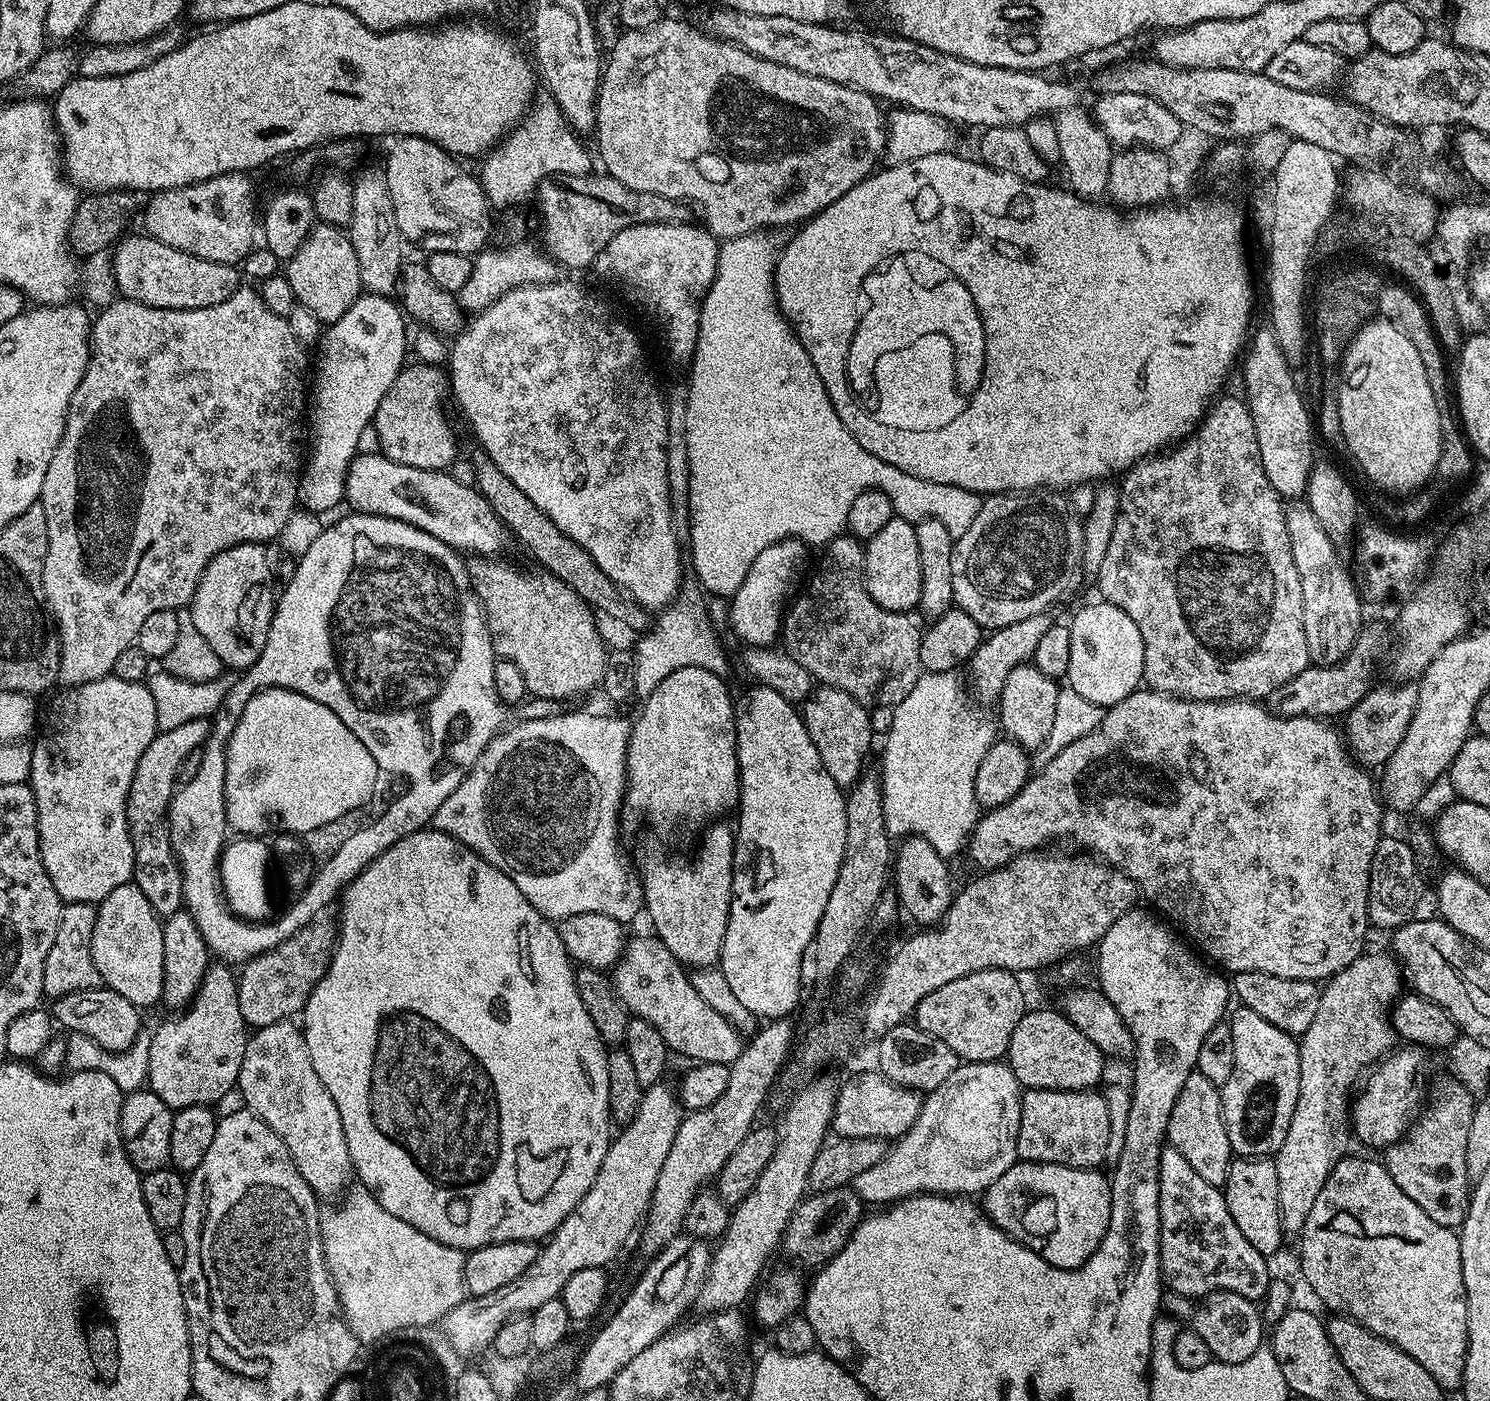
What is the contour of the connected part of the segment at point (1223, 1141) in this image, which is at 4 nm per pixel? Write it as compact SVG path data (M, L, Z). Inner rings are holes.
M1194 1071L1190 1078L1182 1085L1182 1094L1174 1102L1174 1110L1170 1110L1170 1122L1168 1123L1167 1143L1190 1162L1190 1166L1210 1186L1223 1189L1228 1171L1234 1159L1234 1153L1230 1146L1230 1138L1226 1134L1226 1122L1224 1111L1220 1101L1220 1088L1210 1078L1202 1073Z

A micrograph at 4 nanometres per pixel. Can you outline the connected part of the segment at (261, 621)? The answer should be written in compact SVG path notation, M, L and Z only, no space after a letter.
M239 544L230 550L222 550L222 554L208 563L192 595L190 611L194 626L198 634L210 642L210 650L218 654L228 670L254 666L270 634L274 611L274 568L268 565L264 550L264 544Z

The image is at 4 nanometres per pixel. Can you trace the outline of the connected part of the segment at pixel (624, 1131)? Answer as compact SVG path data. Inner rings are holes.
M661 1082L652 1084L644 1090L644 1097L636 1111L636 1117L623 1125L619 1130L620 1137L613 1139L608 1146L606 1158L602 1158L602 1166L596 1175L594 1186L578 1202L578 1206L571 1214L558 1225L556 1231L547 1237L546 1243L541 1247L534 1262L530 1262L530 1267L510 1286L502 1286L502 1290L494 1290L494 1294L485 1296L468 1296L461 1304L454 1306L450 1314L446 1314L442 1321L442 1331L446 1339L452 1344L452 1349L456 1351L457 1357L476 1356L479 1352L488 1352L492 1347L494 1338L506 1322L510 1322L516 1316L531 1314L538 1310L546 1302L557 1299L561 1290L570 1282L578 1270L590 1270L591 1268L604 1268L620 1252L620 1247L632 1236L632 1231L638 1228L643 1221L648 1204L652 1200L652 1191L658 1182L658 1174L662 1174L662 1162L666 1162L666 1156L670 1154L670 1148L674 1146L675 1135L678 1134L680 1123L686 1115L685 1109L680 1103L680 1097L675 1091L667 1088L667 1083Z

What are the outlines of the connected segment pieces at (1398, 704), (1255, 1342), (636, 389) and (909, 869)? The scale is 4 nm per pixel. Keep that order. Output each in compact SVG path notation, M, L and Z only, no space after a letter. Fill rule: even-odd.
M1392 683L1396 684L1390 685L1389 688L1373 687L1342 720L1342 735L1352 759L1369 769L1379 769L1388 763L1390 754L1394 754L1394 750L1398 748L1398 742L1402 742L1402 738L1406 736L1410 718L1414 718L1414 710L1418 706L1419 687L1415 683Z
M1211 1292L1193 1307L1190 1326L1210 1346L1213 1361L1221 1364L1246 1362L1266 1340L1266 1321L1261 1309L1242 1294Z
M557 278L550 284L528 284L525 288L510 290L483 312L473 315L470 323L455 337L450 348L450 392L460 403L466 419L472 423L472 432L486 454L499 470L526 494L562 530L562 534L584 548L599 569L618 584L637 604L647 610L663 610L677 596L684 579L686 560L680 557L682 543L675 537L671 522L670 486L667 485L667 406L666 396L654 377L648 373L644 348L636 332L624 320L608 313L608 308L592 292L587 292L572 280Z
M909 835L899 841L894 852L894 886L899 907L913 920L916 926L936 926L943 920L954 895L952 876L948 873L949 861L938 850L917 835Z

